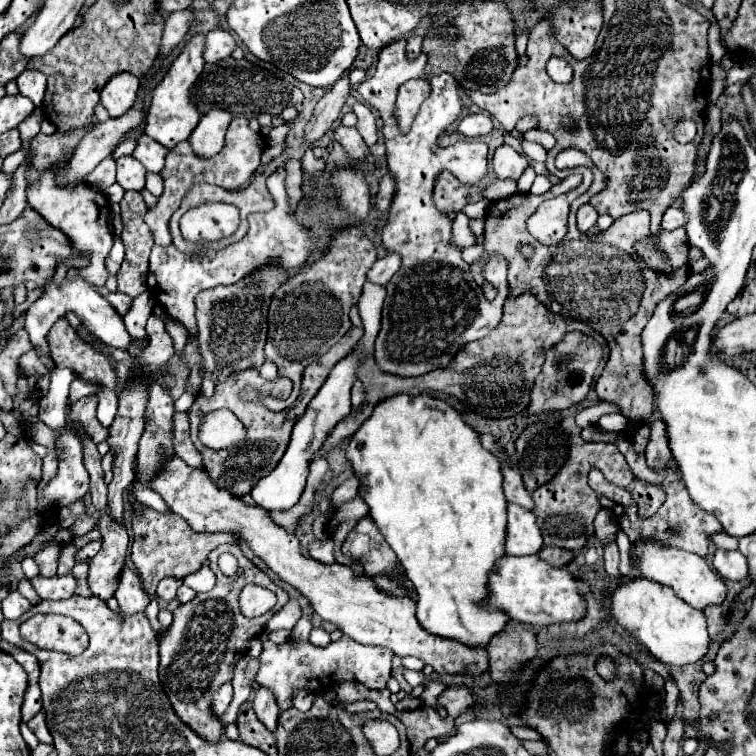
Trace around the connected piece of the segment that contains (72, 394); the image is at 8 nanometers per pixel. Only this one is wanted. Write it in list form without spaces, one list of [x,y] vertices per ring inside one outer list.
[[[75,378],[71,382],[71,390],[69,390],[69,400],[71,402],[77,402],[89,394],[95,394],[97,392],[97,386],[85,378]]]

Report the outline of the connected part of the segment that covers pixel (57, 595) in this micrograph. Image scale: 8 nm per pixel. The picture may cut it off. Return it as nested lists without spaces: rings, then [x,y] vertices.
[[[69,572],[65,576],[51,576],[51,578],[43,578],[37,576],[31,580],[35,592],[43,598],[43,600],[61,600],[61,598],[71,598],[75,596],[77,590],[77,578]]]

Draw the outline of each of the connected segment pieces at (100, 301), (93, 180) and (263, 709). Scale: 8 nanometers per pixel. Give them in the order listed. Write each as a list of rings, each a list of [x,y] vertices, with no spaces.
[[[79,272],[75,276],[67,276],[61,284],[55,282],[55,278],[51,276],[47,280],[47,284],[43,286],[45,292],[29,306],[29,310],[25,312],[25,330],[29,334],[29,340],[33,346],[39,346],[43,348],[43,352],[49,354],[47,350],[47,342],[45,342],[45,336],[47,332],[51,330],[51,326],[61,318],[65,316],[67,312],[73,312],[79,316],[79,320],[85,324],[85,328],[95,334],[97,338],[103,338],[103,342],[107,346],[113,346],[113,348],[129,348],[129,344],[133,342],[133,338],[129,336],[129,332],[125,330],[123,326],[123,320],[121,316],[115,312],[115,308],[95,290],[95,286],[85,280]]]
[[[109,156],[105,158],[87,178],[85,178],[85,184],[97,188],[97,190],[105,190],[109,188],[111,184],[115,184],[115,160]]]
[[[259,688],[255,692],[255,700],[253,700],[253,710],[257,714],[257,718],[267,726],[269,732],[275,732],[277,728],[277,718],[279,718],[279,706],[275,702],[275,696],[265,690],[265,688]]]

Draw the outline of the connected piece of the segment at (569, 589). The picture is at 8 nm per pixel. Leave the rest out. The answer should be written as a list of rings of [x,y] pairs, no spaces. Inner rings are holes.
[[[501,556],[495,562],[489,584],[489,596],[483,604],[489,608],[503,610],[511,620],[519,620],[531,626],[549,626],[555,622],[577,620],[585,614],[585,602],[577,590],[575,578],[563,570],[545,564],[539,556]]]

